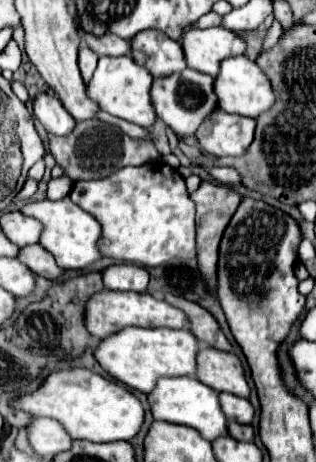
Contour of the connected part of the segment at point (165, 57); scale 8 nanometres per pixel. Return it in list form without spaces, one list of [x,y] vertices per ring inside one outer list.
[[[142,30],[132,42],[132,58],[146,66],[154,78],[170,76],[186,68],[182,46],[160,30]]]

